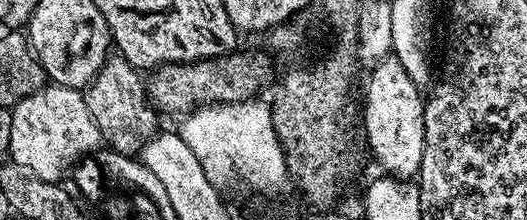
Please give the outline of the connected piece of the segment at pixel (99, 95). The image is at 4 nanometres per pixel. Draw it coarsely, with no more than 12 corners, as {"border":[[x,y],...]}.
{"border":[[121,55],[85,88],[105,146],[137,156],[159,134],[147,84]]}

